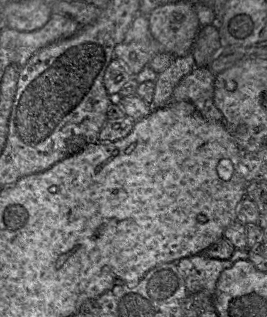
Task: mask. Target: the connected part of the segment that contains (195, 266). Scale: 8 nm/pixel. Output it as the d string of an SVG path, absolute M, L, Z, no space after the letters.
M235 249L228 260L213 259L197 254L174 261L185 280L187 291L204 292L213 297L218 278L223 270L230 268L238 260L248 259L248 249Z

